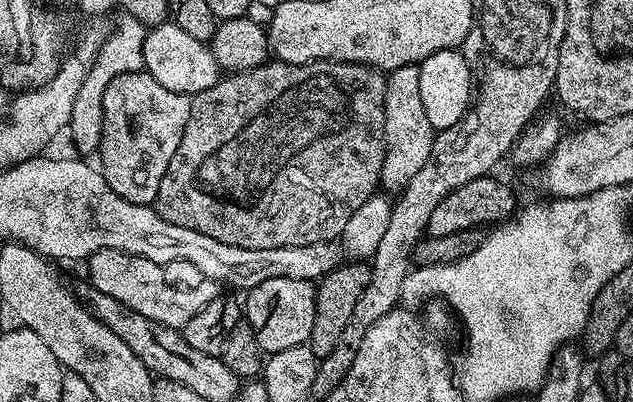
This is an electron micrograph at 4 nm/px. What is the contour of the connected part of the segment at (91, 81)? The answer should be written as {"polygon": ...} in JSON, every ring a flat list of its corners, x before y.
{"polygon":[[120,16,115,30,108,32,103,38,103,46,99,49,97,59,93,59,93,67,89,67,89,75,85,75,85,83,81,83,81,91,77,94,77,100,73,102,73,115,69,126,71,141,75,144,76,154,98,154,101,143,101,131,103,130,103,100,105,99,105,87,117,79,117,75,137,73,143,69,143,44,147,38,147,29,136,17]]}

